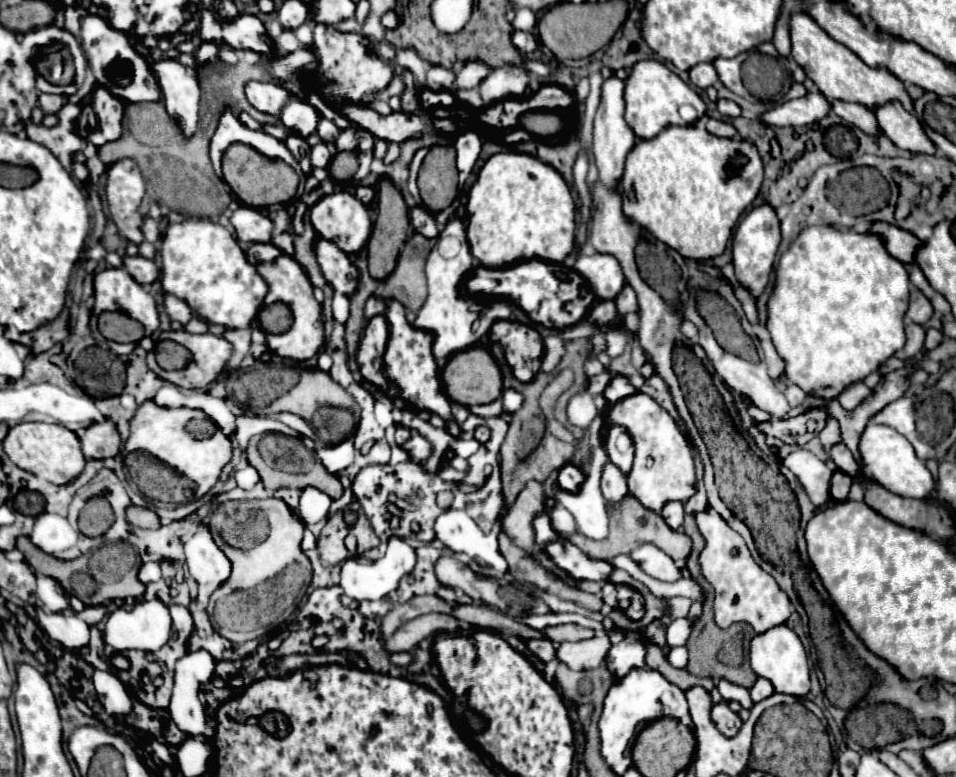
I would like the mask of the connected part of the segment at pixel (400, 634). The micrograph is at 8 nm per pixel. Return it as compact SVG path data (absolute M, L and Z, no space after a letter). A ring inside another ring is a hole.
M425 614L413 618L405 622L401 628L397 628L397 632L385 640L385 650L411 652L423 638L443 634L443 632L455 632L457 626L459 626L457 620L449 614Z

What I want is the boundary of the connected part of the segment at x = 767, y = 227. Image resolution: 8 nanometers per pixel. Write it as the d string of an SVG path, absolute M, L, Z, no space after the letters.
M769 204L755 206L737 226L733 234L733 264L735 264L735 276L741 286L745 286L753 298L757 298L767 282L769 274L773 270L773 262L777 256L777 248L781 242L781 230L779 230L779 218L775 210Z

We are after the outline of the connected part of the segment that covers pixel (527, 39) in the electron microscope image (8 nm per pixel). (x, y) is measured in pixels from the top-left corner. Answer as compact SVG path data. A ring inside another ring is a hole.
M515 30L513 32L513 44L517 46L517 50L521 54L527 54L527 52L533 52L537 48L537 38L533 32L521 32L521 30Z

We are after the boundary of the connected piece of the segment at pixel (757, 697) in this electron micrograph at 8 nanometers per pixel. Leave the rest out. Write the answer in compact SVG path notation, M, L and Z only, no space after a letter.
M757 678L755 686L753 686L749 692L751 692L751 700L757 704L757 702L769 698L775 690L773 690L773 684L771 684L767 678Z

